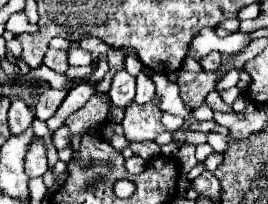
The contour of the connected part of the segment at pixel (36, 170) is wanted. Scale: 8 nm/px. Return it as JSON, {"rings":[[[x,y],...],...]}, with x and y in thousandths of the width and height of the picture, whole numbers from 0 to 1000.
{"rings":[[[131,691],[93,770],[93,848],[108,868],[153,868],[175,838],[175,770],[168,770],[168,711],[160,691]]]}

